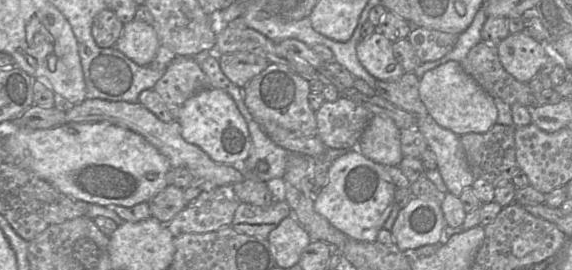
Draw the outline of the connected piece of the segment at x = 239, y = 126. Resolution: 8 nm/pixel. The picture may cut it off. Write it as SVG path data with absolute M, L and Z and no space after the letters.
M207 87L185 101L180 109L179 118L176 120L181 125L181 134L184 140L201 148L217 163L226 165L240 165L249 157L252 148L252 138L247 122L240 113L235 101L225 91Z

